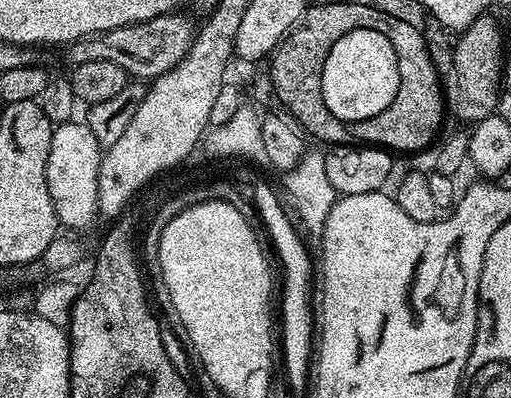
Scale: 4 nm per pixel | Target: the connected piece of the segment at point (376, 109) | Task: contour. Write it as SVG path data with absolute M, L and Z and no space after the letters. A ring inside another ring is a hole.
M355 29L347 33L347 37L339 37L335 45L331 45L331 53L327 53L327 61L321 74L323 101L327 101L327 109L335 113L347 125L352 125L375 117L395 101L395 93L399 89L399 65L395 57L395 49L391 49L391 41L383 37L383 33L375 33L375 29Z

